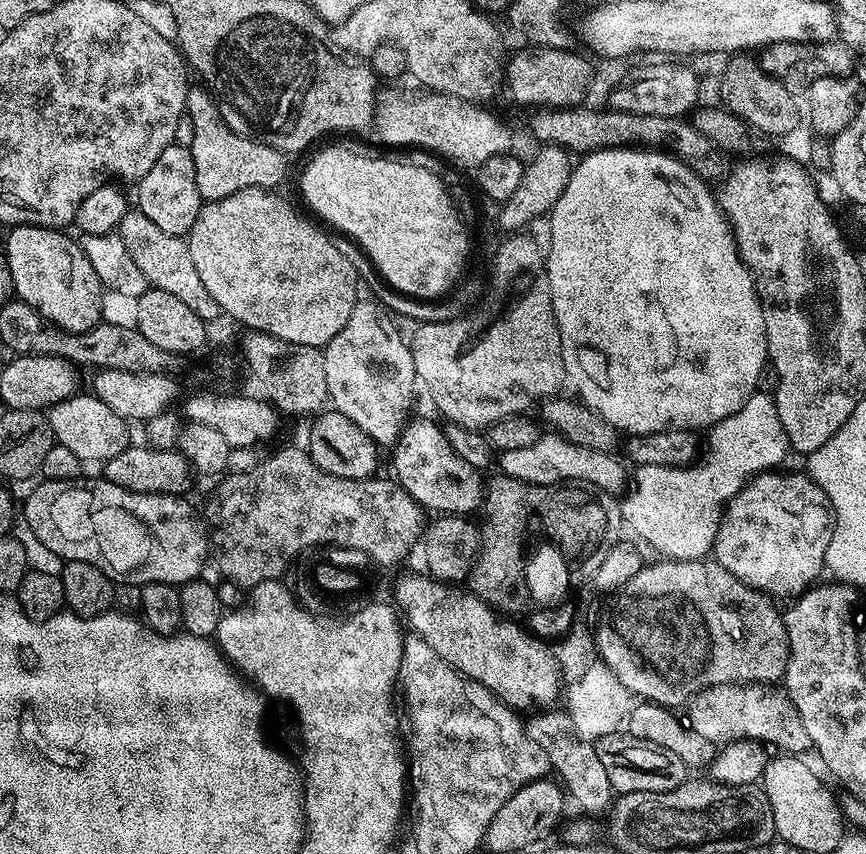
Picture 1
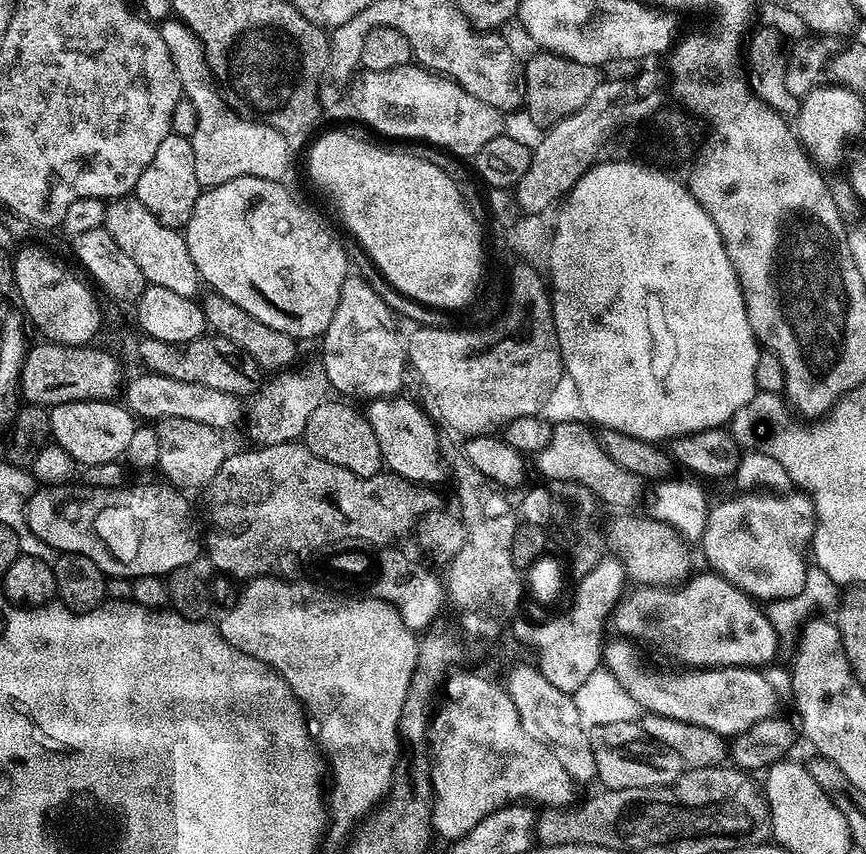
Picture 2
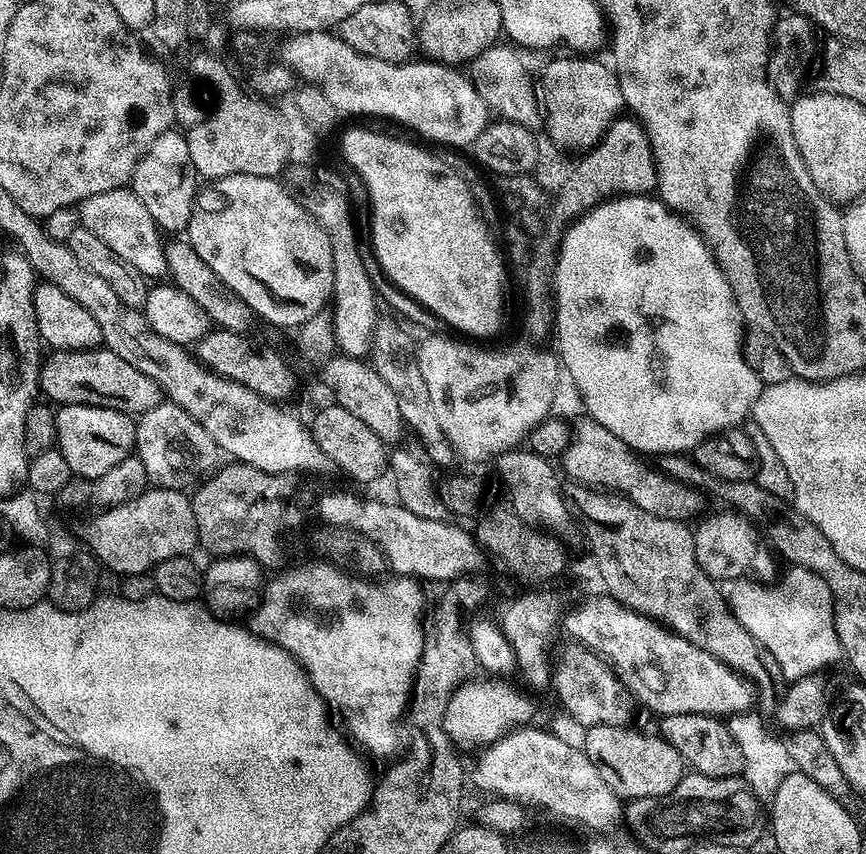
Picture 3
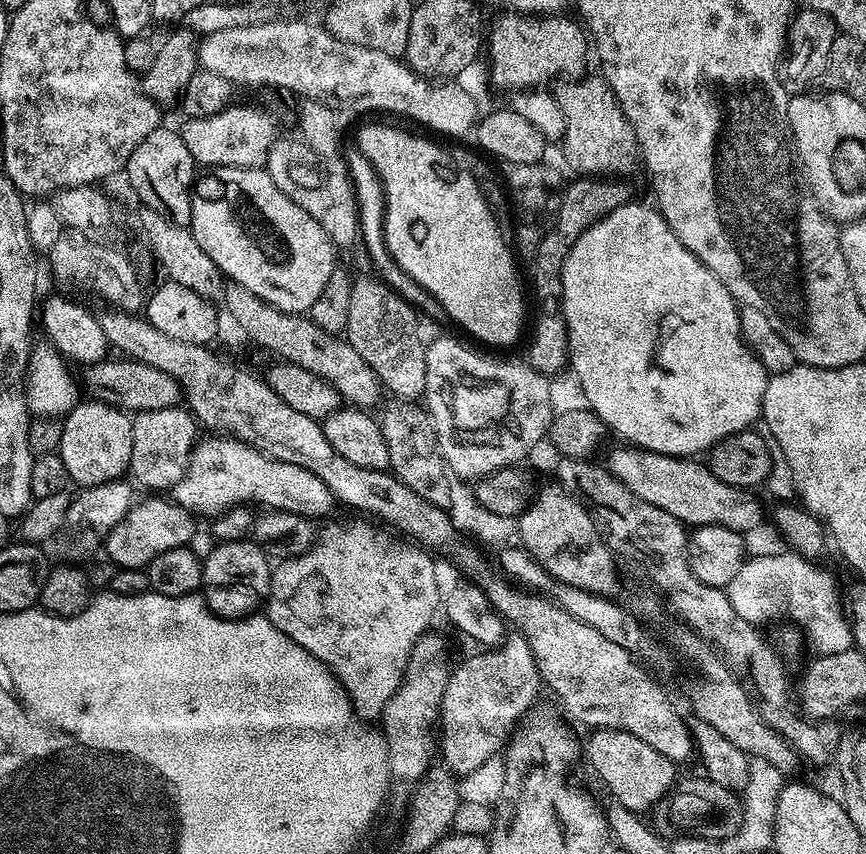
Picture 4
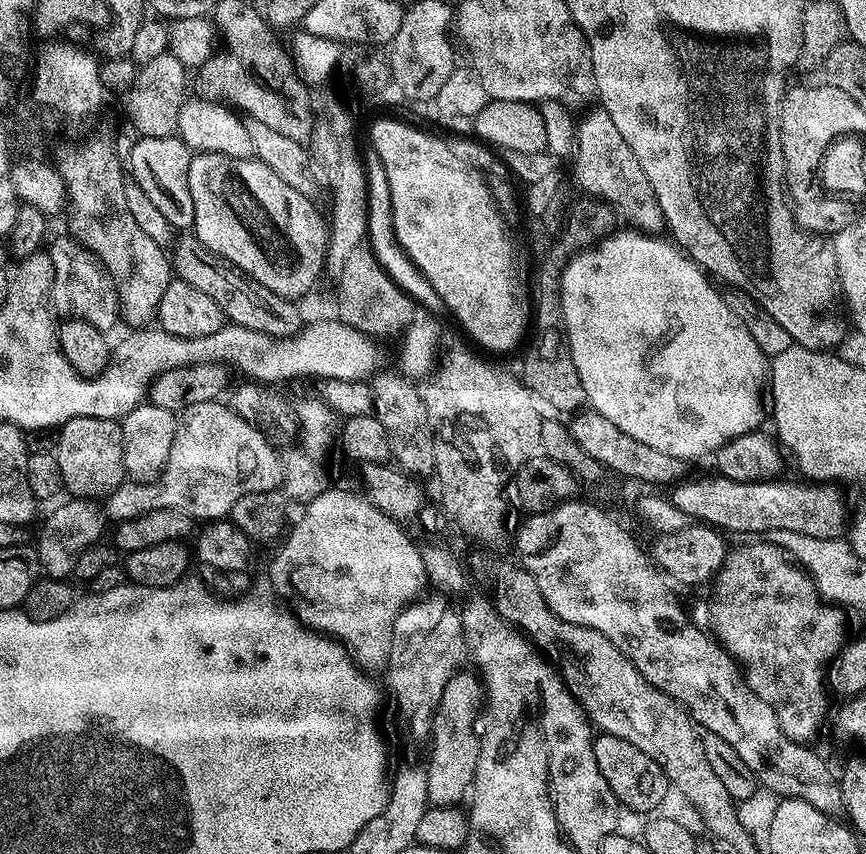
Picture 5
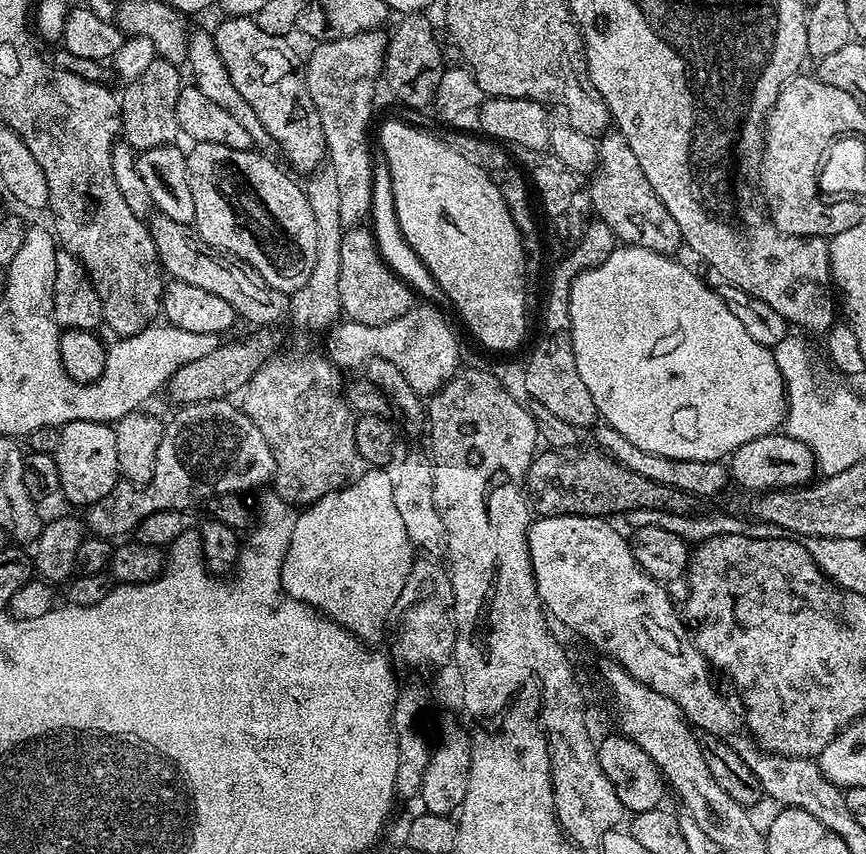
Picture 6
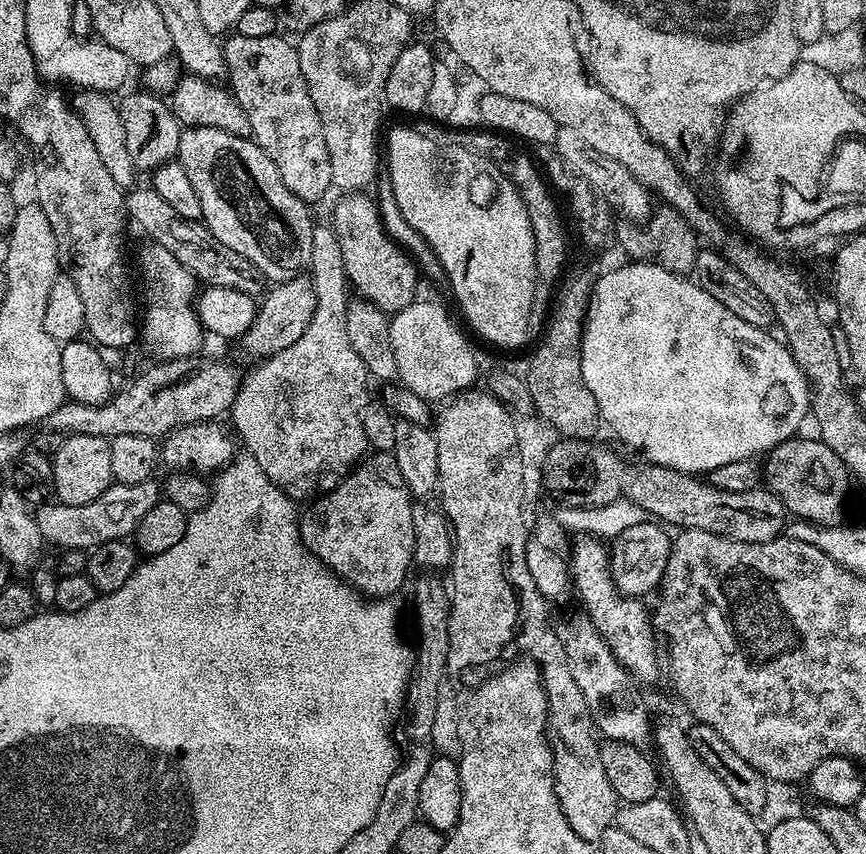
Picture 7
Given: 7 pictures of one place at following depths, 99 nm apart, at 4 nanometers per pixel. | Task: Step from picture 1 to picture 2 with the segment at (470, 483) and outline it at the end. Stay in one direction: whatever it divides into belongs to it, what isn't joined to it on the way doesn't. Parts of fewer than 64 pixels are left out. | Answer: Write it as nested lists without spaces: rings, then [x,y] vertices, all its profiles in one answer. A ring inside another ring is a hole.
[[[404,394],[372,398],[367,404],[366,415],[370,430],[374,430],[374,438],[378,438],[378,450],[382,450],[384,468],[416,484],[439,485],[443,476],[445,479],[446,465],[440,455],[442,438],[436,434],[436,428],[432,425],[433,417],[428,417]]]

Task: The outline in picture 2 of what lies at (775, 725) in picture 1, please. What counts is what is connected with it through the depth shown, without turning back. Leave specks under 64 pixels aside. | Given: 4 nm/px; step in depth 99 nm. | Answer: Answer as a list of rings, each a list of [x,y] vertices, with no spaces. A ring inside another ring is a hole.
[[[628,638],[609,639],[604,645],[602,664],[608,673],[617,679],[634,701],[641,704],[645,713],[666,718],[678,718],[682,722],[690,722],[694,726],[706,726],[706,730],[714,730],[714,734],[725,738],[741,736],[750,726],[762,722],[773,715],[776,708],[776,692],[772,684],[763,676],[763,671],[754,668],[688,668],[684,672],[672,672],[663,676],[660,672],[651,672],[644,665],[635,643]]]

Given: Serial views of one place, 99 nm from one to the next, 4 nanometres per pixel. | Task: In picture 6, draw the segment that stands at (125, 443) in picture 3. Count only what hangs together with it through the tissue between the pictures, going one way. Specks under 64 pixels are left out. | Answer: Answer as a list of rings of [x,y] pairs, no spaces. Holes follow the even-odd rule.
[[[72,420],[60,428],[58,450],[54,455],[60,479],[59,495],[65,496],[72,504],[90,506],[106,498],[106,494],[110,494],[110,490],[114,490],[114,486],[121,483],[118,450],[112,424]]]

